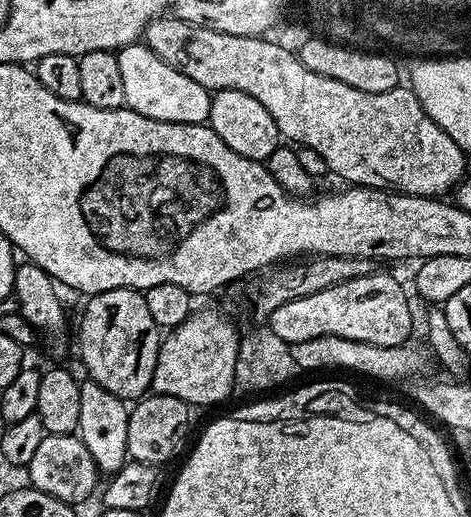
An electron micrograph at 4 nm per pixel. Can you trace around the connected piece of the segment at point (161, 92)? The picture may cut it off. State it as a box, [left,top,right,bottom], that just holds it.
[115,42,212,123]

